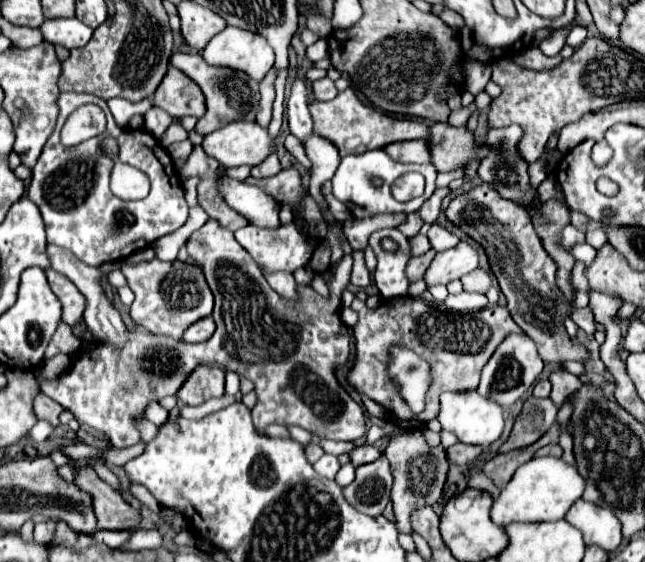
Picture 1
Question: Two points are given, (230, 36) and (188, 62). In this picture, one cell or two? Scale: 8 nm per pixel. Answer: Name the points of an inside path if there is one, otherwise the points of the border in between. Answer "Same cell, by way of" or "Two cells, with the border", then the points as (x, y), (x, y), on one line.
Two cells, with the border (202, 54), (207, 63), (244, 71), (247, 75), (260, 82)

